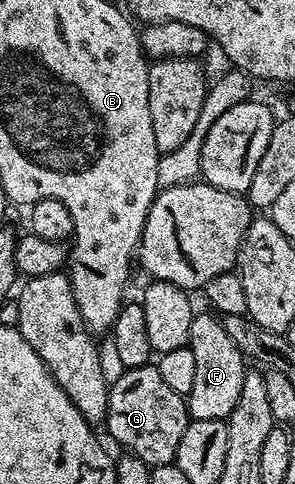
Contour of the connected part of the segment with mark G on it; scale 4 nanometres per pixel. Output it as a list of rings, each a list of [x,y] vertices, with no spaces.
[[[151,364],[125,368],[118,382],[108,390],[108,432],[131,455],[149,466],[175,461],[178,441],[186,431],[190,417],[185,397],[166,386],[162,374]]]

